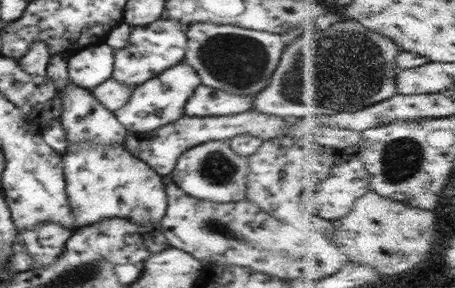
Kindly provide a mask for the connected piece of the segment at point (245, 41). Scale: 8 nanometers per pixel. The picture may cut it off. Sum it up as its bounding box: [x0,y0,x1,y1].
[183,23,287,95]

